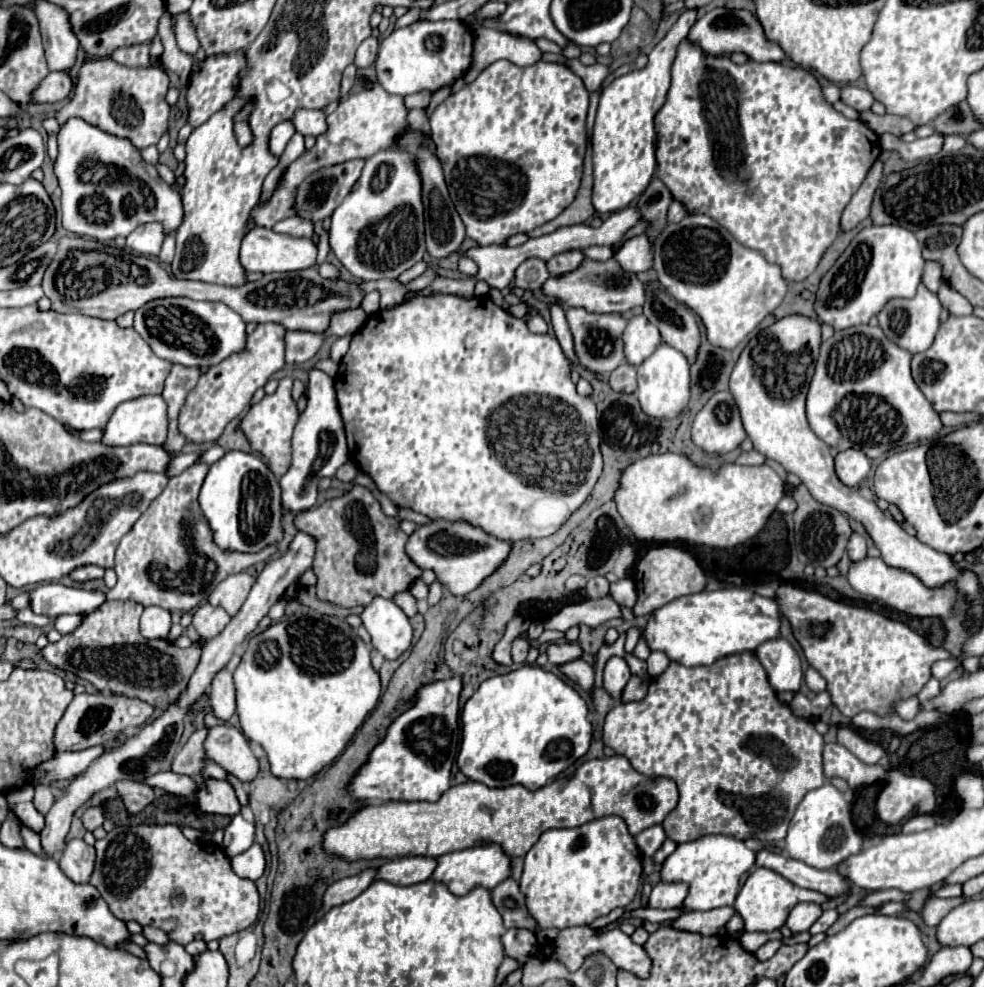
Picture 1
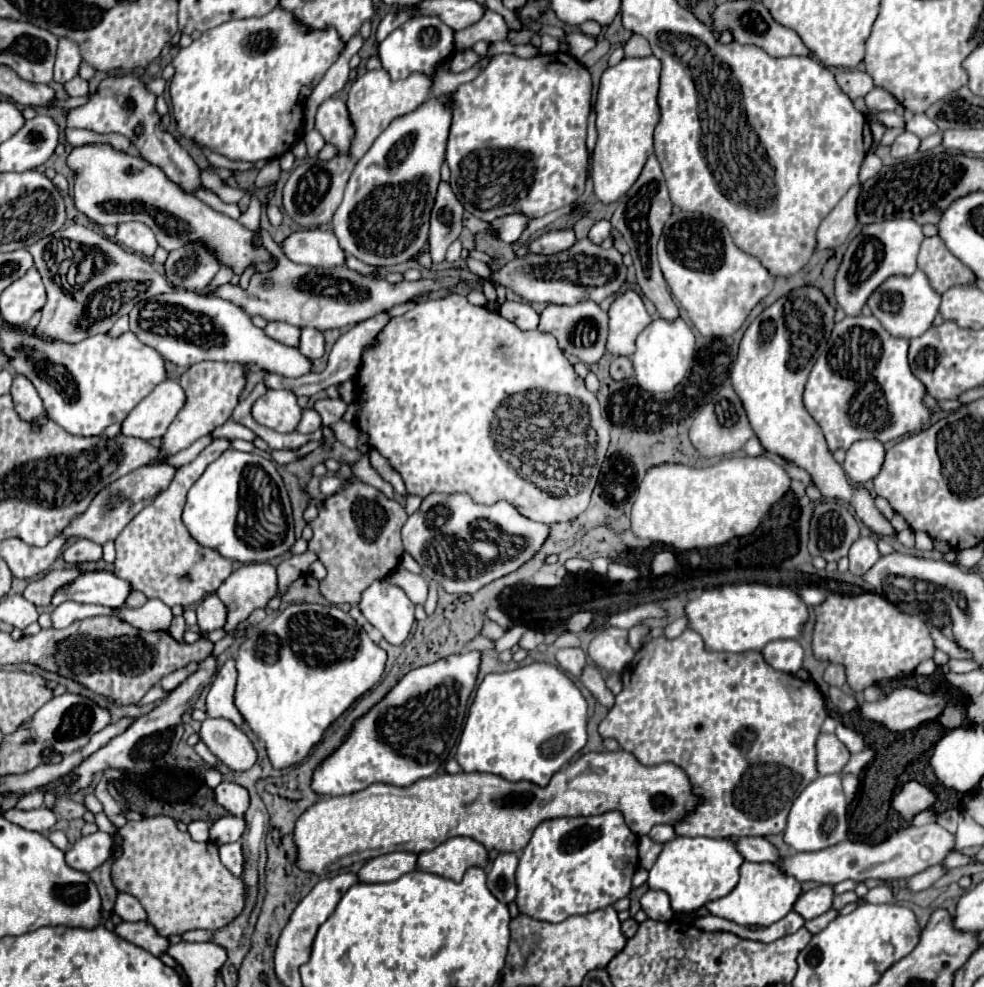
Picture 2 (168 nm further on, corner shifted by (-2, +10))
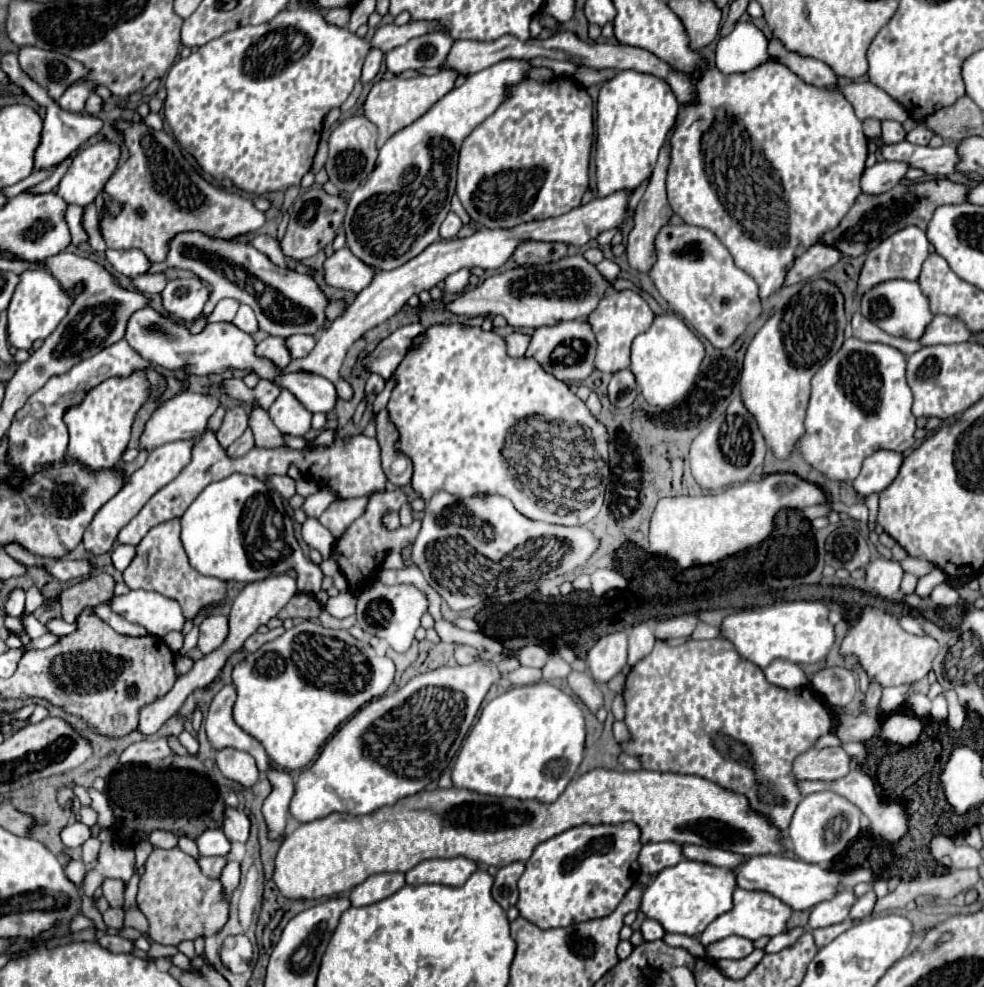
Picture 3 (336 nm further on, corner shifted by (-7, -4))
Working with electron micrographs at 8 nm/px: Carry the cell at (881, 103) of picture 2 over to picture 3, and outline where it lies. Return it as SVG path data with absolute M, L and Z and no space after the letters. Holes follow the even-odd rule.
M882 121L882 143L900 143L906 139L906 131L898 121Z

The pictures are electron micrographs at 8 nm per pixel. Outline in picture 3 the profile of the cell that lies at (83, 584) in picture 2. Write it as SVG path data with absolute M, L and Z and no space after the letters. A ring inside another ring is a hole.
M136 589L128 595L118 595L112 599L110 607L130 623L146 627L146 631L156 637L164 637L174 629L180 631L184 625L180 603L156 591Z

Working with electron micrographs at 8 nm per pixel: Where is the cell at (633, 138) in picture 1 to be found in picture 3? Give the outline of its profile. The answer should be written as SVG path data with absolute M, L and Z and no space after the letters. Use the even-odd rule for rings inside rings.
M620 71L604 81L596 103L596 181L600 197L620 189L636 189L652 175L658 151L676 123L678 109L680 105L668 83L654 75Z

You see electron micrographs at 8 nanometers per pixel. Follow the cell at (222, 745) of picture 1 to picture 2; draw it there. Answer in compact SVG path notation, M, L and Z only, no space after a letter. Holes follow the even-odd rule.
M207 717L201 725L199 737L209 751L233 771L247 771L257 761L257 753L249 737L227 719Z

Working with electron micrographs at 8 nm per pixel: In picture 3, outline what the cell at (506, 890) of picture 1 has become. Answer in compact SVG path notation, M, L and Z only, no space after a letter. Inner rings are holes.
M520 861L498 869L498 873L494 877L492 897L502 909L508 909L508 907L516 905L516 901L518 901L518 887L516 887L516 883L518 883L522 873L524 873L524 863L520 863Z

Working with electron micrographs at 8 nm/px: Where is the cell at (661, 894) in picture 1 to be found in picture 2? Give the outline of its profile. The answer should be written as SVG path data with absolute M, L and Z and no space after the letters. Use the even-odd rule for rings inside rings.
M649 889L643 897L641 897L641 907L643 911L655 919L655 921L671 921L673 919L673 909L671 909L671 901L667 897L667 893L663 891L653 891Z

